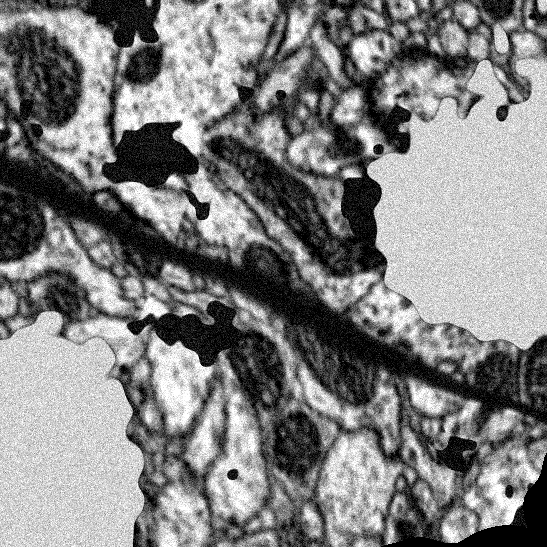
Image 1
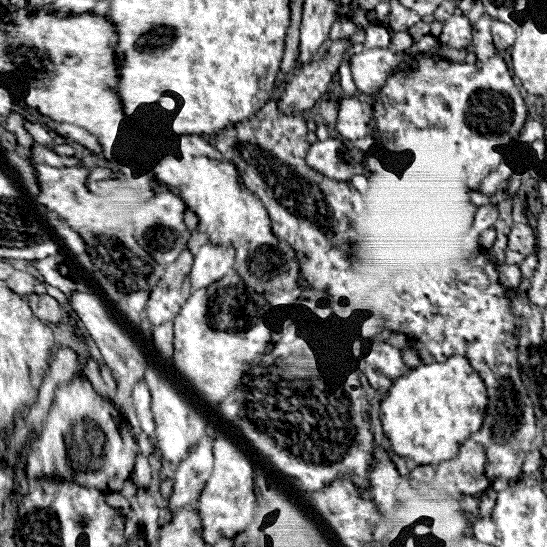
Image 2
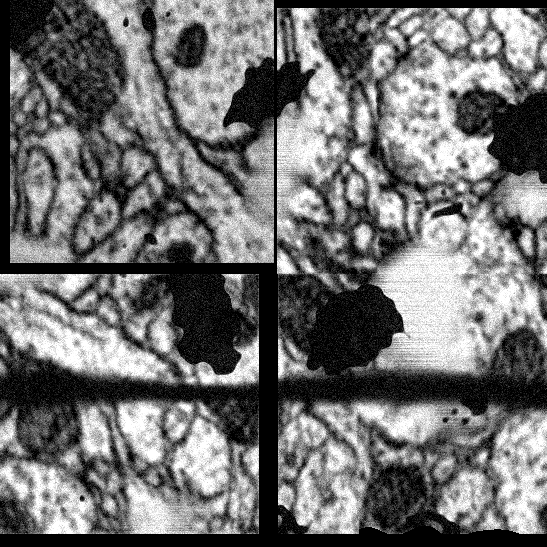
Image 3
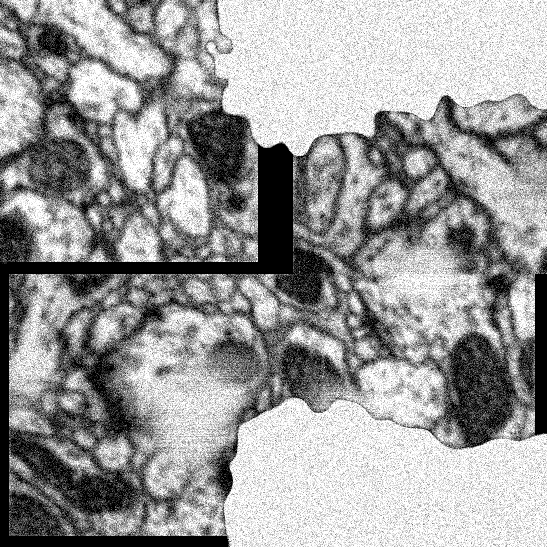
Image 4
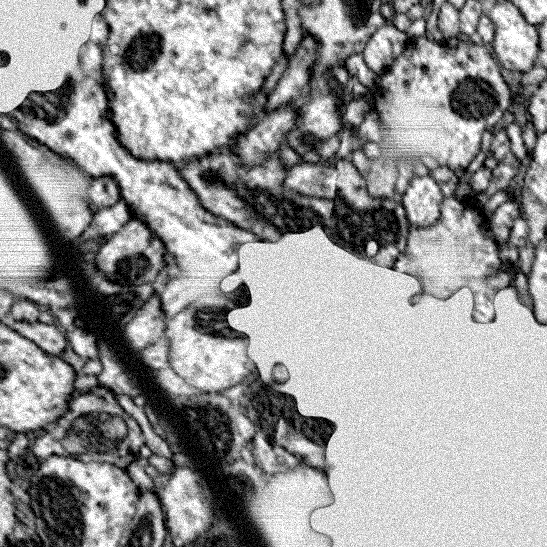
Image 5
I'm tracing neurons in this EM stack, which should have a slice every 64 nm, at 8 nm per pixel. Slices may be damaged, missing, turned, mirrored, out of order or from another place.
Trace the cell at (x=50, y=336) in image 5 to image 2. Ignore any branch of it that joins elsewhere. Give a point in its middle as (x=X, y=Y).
(x=46, y=308)

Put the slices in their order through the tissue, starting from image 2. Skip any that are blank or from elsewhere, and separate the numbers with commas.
2, 1, 5, 4, 3

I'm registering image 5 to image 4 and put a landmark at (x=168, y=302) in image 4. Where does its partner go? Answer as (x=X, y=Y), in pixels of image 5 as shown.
(x=422, y=33)

